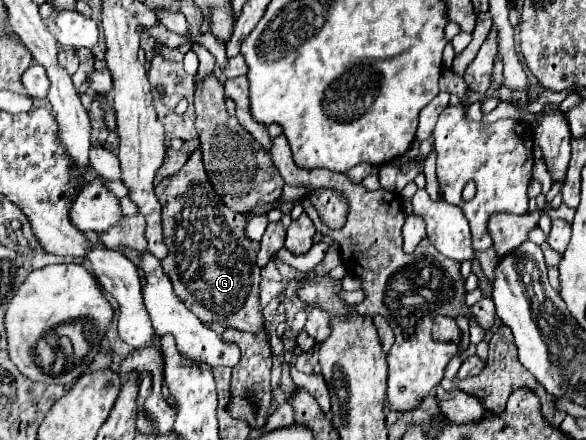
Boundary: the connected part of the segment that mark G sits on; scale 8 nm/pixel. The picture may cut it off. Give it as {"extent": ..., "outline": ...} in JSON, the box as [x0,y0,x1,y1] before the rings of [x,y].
{"extent":[154,148,264,334],"outline":[[[198,148],[190,154],[188,162],[176,174],[164,178],[154,192],[162,204],[164,242],[170,248],[162,268],[176,296],[202,324],[220,324],[252,334],[262,332],[264,316],[258,300],[260,268],[256,266],[260,244],[244,236],[244,226],[252,216],[236,216],[236,212],[226,208],[216,192],[212,192]]]}

